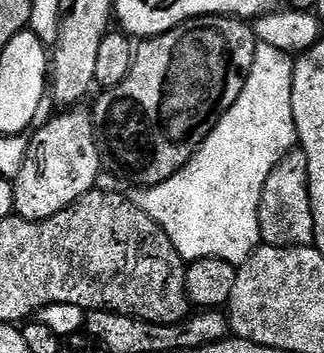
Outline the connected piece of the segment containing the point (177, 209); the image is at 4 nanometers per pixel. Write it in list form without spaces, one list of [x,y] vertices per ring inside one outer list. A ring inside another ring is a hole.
[[[259,44],[258,49],[256,50],[256,58],[252,62],[252,70],[248,74],[248,78],[244,82],[244,90],[240,90],[240,98],[236,98],[236,102],[226,113],[224,114],[224,118],[220,118],[220,122],[218,125],[215,126],[215,128],[212,130],[212,134],[208,134],[208,138],[206,141],[198,147],[196,150],[196,154],[193,156],[191,160],[189,160],[188,163],[185,164],[185,166],[176,174],[172,174],[172,178],[168,178],[164,182],[160,182],[156,186],[152,186],[151,188],[145,189],[141,194],[142,197],[137,197],[136,203],[138,203],[139,206],[149,216],[153,218],[156,223],[158,223],[159,226],[162,227],[164,230],[164,234],[168,234],[168,238],[172,242],[172,246],[176,246],[176,250],[181,254],[182,259],[189,262],[191,260],[199,260],[200,258],[220,258],[224,262],[228,262],[229,264],[233,264],[235,266],[241,266],[245,260],[248,259],[248,257],[255,252],[255,250],[260,247],[262,244],[262,235],[260,234],[260,218],[258,217],[258,211],[260,210],[260,198],[262,197],[262,191],[264,190],[264,182],[268,182],[268,174],[272,174],[272,170],[276,167],[278,163],[284,157],[286,157],[290,152],[295,151],[296,148],[296,141],[298,139],[298,131],[296,130],[296,126],[294,125],[294,115],[292,114],[292,82],[294,81],[294,62],[295,57],[289,56],[288,54],[284,54],[280,50],[276,50],[276,46],[268,46],[267,44]]]

